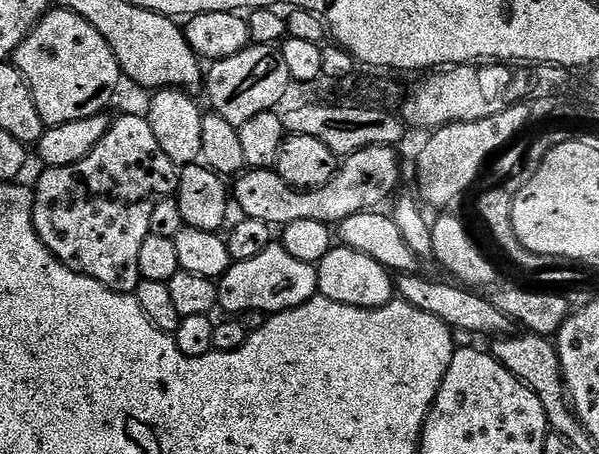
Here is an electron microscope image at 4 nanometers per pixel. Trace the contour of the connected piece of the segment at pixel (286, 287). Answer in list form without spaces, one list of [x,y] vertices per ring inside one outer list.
[[[271,244],[268,248],[264,248],[264,252],[260,252],[260,256],[255,256],[252,260],[244,260],[243,262],[235,262],[231,265],[227,274],[223,274],[221,278],[217,279],[218,284],[218,305],[224,311],[227,310],[227,315],[238,316],[241,315],[243,310],[259,310],[264,312],[267,316],[271,314],[278,314],[281,310],[291,310],[300,304],[304,304],[308,299],[315,297],[318,294],[318,272],[311,263],[304,260],[296,260],[296,256],[288,256],[288,252],[280,244]]]

